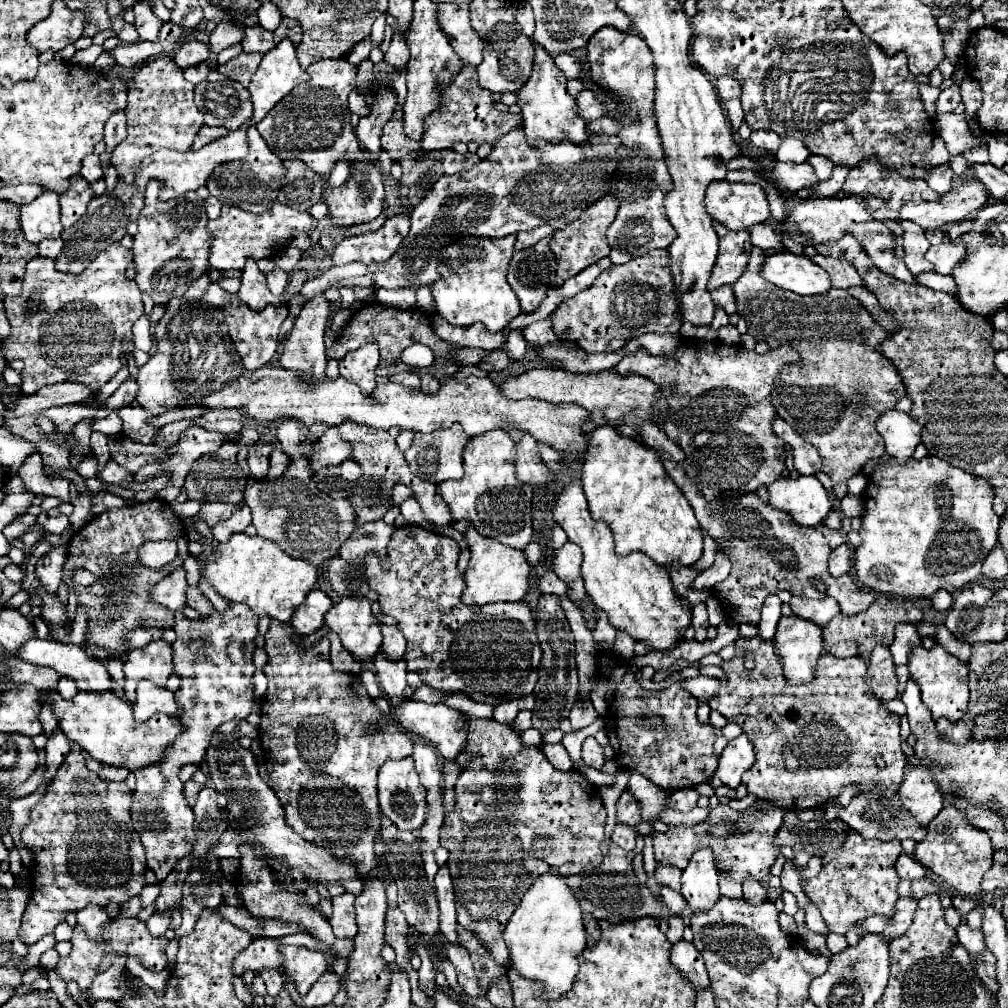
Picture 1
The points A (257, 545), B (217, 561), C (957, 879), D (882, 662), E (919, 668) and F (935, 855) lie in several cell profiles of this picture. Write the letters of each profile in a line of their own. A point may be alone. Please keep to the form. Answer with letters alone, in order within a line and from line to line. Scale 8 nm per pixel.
A B
C F
D
E

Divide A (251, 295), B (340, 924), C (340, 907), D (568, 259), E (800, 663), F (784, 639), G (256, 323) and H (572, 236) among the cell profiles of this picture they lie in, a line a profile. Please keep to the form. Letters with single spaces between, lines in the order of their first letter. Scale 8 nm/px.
A
B C
D H
E F
G

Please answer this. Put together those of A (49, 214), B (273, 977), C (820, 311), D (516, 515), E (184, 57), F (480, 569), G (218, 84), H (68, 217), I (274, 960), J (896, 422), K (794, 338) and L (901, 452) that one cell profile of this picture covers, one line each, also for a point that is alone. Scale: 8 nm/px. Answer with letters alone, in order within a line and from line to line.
A
B
C K
D
E
F
G
H
I
J L

